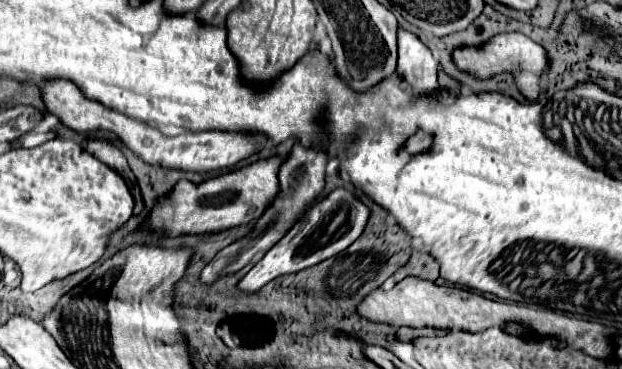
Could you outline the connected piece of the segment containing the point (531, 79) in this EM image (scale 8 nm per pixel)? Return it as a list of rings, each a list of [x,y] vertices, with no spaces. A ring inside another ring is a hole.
[[[498,33],[498,35],[490,37],[482,45],[456,47],[454,53],[452,53],[452,59],[454,59],[454,63],[456,63],[456,67],[460,71],[464,71],[470,77],[480,79],[480,81],[492,79],[492,77],[496,77],[500,73],[512,73],[518,91],[530,103],[536,103],[536,99],[540,95],[540,79],[550,67],[550,59],[548,59],[544,47],[534,43],[530,37],[526,37],[522,33]]]

